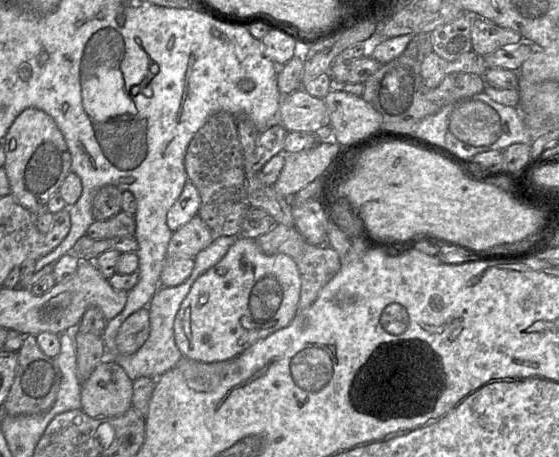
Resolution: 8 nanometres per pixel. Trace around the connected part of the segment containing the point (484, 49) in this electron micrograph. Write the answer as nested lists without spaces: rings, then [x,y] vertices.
[[[473,17],[472,51],[486,56],[498,48],[520,44],[522,36],[480,17]]]

